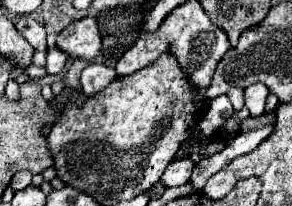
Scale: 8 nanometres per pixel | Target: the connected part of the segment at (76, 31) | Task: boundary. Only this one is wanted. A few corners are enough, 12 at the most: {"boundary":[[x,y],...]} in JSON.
{"boundary":[[94,18],[68,24],[56,46],[74,58],[100,52]]}

